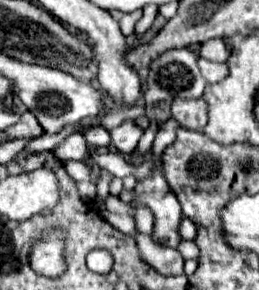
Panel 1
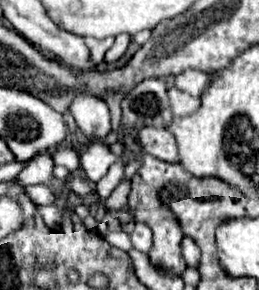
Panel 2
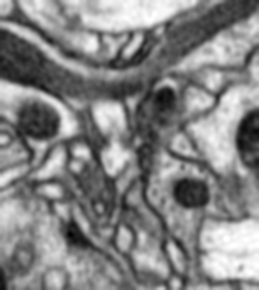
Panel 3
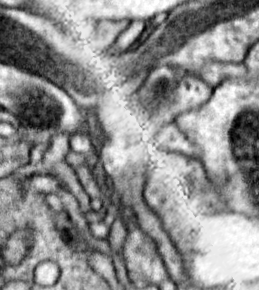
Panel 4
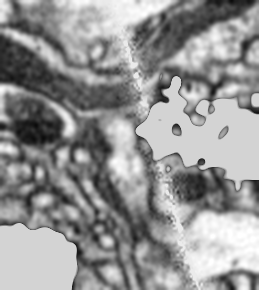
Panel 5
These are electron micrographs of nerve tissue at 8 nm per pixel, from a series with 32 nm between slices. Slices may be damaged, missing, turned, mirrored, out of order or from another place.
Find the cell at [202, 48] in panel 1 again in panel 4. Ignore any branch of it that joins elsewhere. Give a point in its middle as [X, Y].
[214, 72]

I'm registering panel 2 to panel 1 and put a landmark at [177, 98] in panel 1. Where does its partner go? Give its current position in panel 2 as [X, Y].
[147, 127]

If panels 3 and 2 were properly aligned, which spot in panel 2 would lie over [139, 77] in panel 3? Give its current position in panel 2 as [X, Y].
[122, 81]

